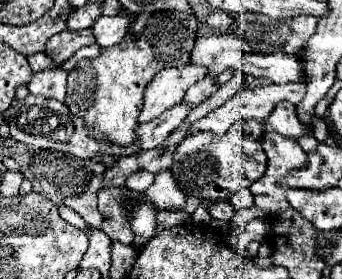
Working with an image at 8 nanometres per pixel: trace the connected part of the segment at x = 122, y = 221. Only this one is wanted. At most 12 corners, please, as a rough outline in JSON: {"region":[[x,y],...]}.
{"region":[[126,186],[100,188],[102,232],[130,244],[128,204],[152,204],[144,192]]}

